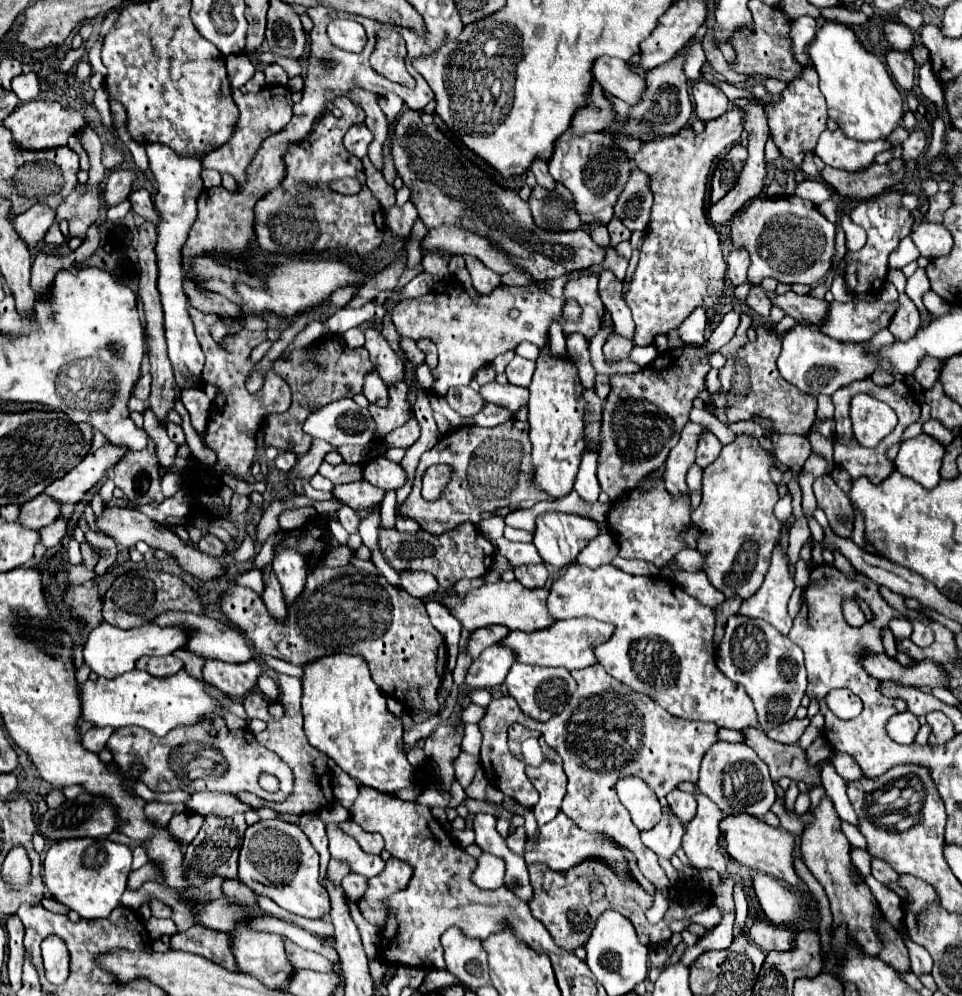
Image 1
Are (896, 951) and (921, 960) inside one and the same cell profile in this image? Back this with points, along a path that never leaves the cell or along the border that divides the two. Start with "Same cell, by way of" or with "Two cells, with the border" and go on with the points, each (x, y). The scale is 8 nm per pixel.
Two cells, with the border (904, 939), (905, 945), (909, 950), (912, 972)

